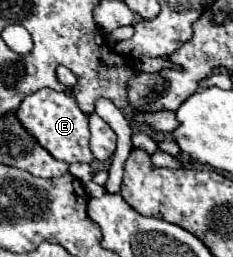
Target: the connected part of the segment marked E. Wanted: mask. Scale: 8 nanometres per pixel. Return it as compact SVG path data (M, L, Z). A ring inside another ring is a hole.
M41 88L35 94L29 94L21 102L21 106L17 110L17 118L21 120L25 130L29 130L37 138L37 142L41 142L41 146L45 146L49 150L49 154L53 154L53 158L63 160L67 164L73 164L73 162L91 164L95 160L95 156L89 150L87 116L79 110L77 102L71 94Z

